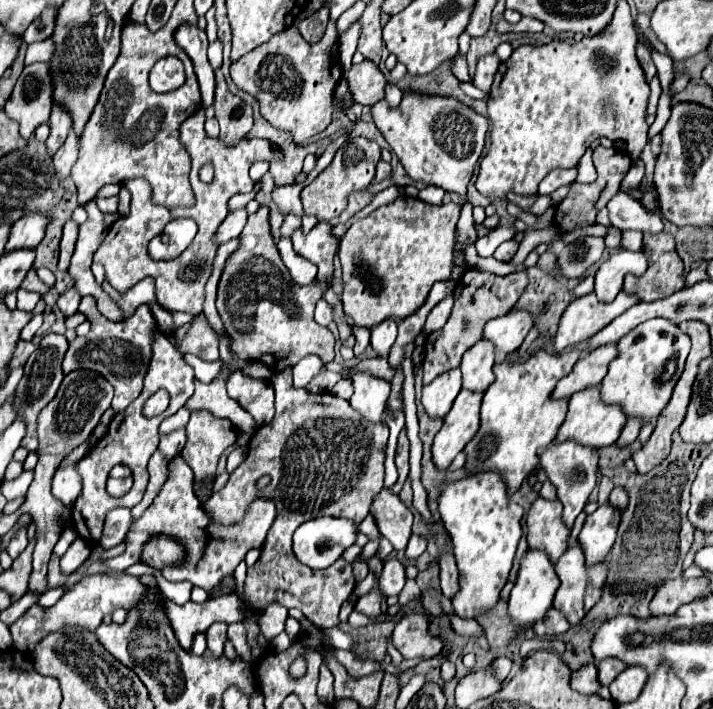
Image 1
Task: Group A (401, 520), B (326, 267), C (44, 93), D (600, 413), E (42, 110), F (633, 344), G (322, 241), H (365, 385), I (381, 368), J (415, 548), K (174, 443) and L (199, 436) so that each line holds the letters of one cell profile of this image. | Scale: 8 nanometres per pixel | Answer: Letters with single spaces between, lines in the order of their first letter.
A
B G
C E
D
F
H
I
J
K
L

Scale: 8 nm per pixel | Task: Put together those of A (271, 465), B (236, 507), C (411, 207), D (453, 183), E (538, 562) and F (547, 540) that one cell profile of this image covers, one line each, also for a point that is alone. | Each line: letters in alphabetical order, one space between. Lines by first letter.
A B
C
D
E
F

